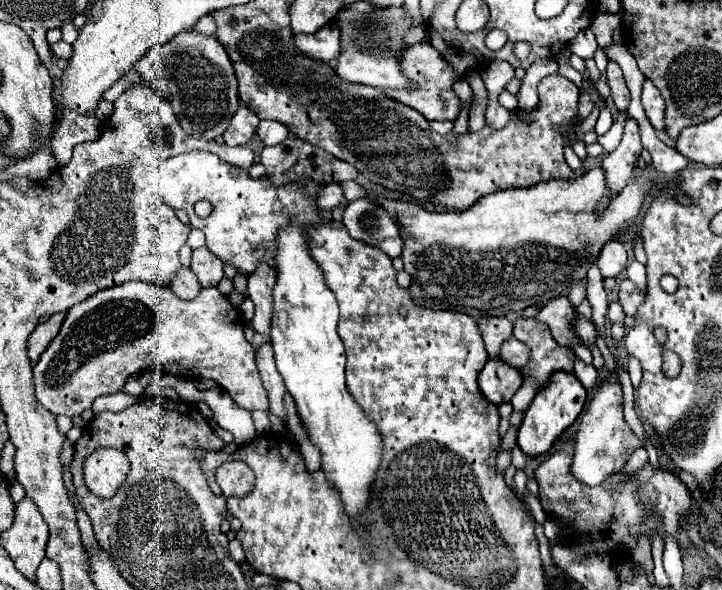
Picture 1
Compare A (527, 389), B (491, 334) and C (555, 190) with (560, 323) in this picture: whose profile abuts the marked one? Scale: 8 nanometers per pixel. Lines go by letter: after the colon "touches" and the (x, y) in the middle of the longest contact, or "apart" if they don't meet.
A: apart
B: apart
C: touches (552, 299)

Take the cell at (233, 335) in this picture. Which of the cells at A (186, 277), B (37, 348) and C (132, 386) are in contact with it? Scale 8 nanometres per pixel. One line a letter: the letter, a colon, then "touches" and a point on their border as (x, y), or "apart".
A: touches (182, 297)
B: touches (51, 340)
C: touches (129, 378)

